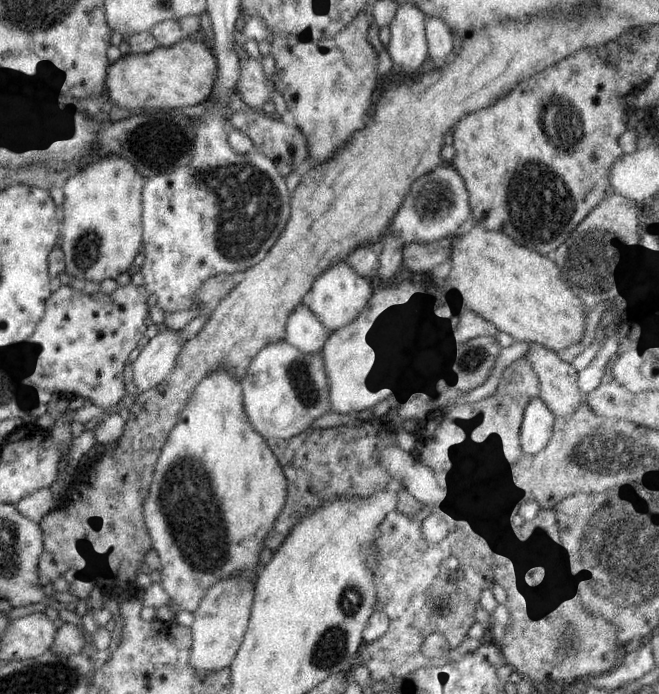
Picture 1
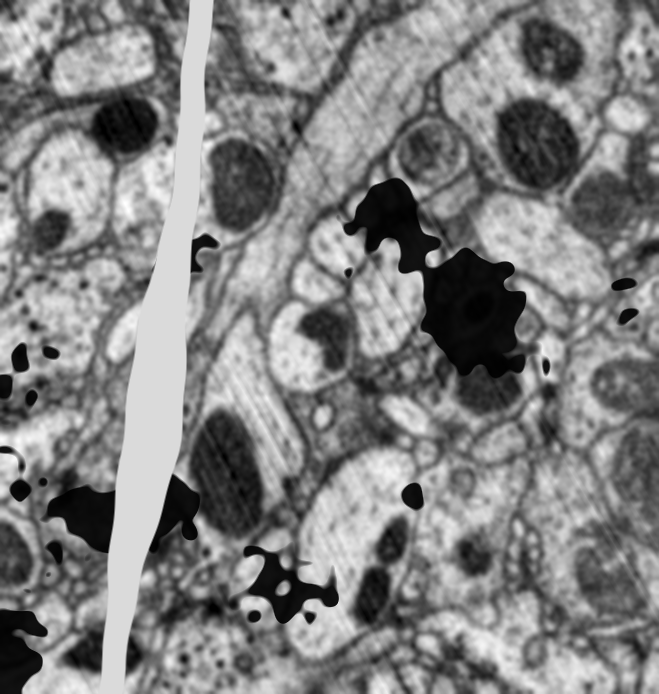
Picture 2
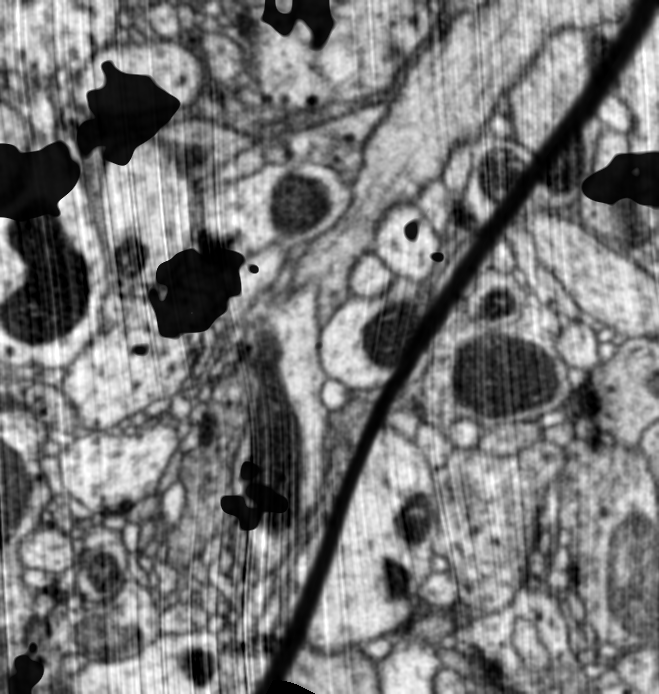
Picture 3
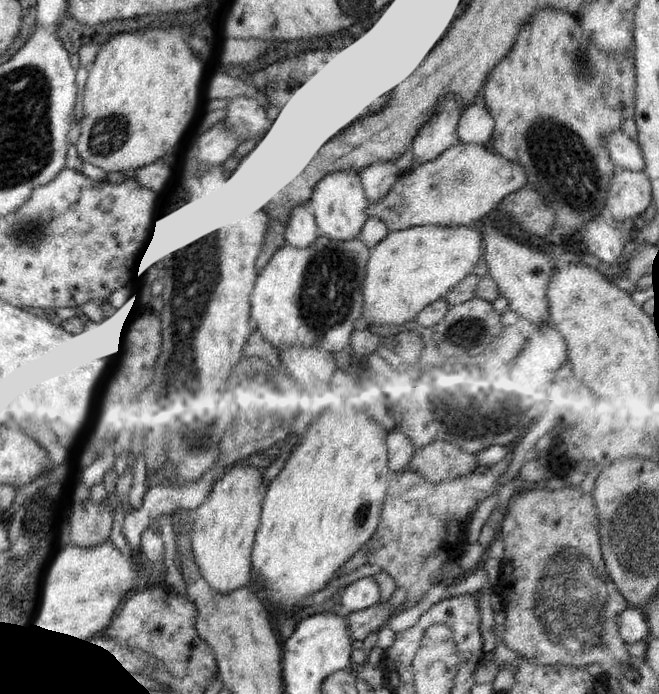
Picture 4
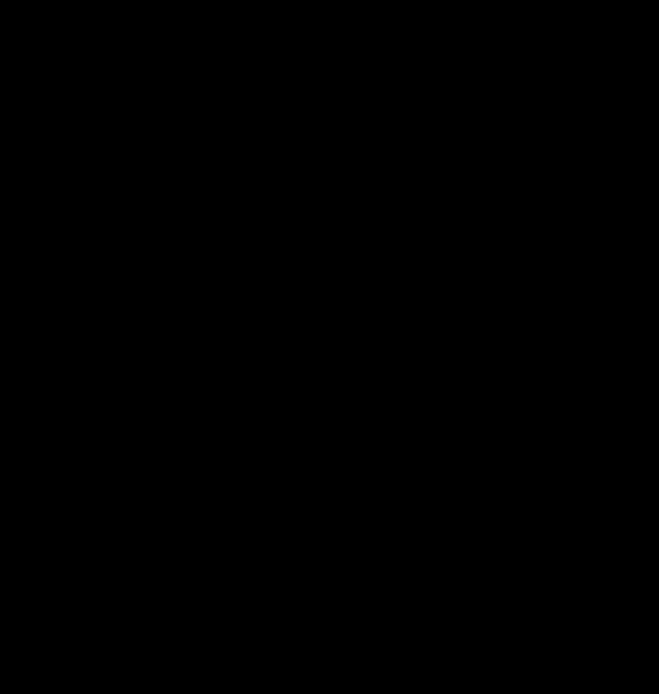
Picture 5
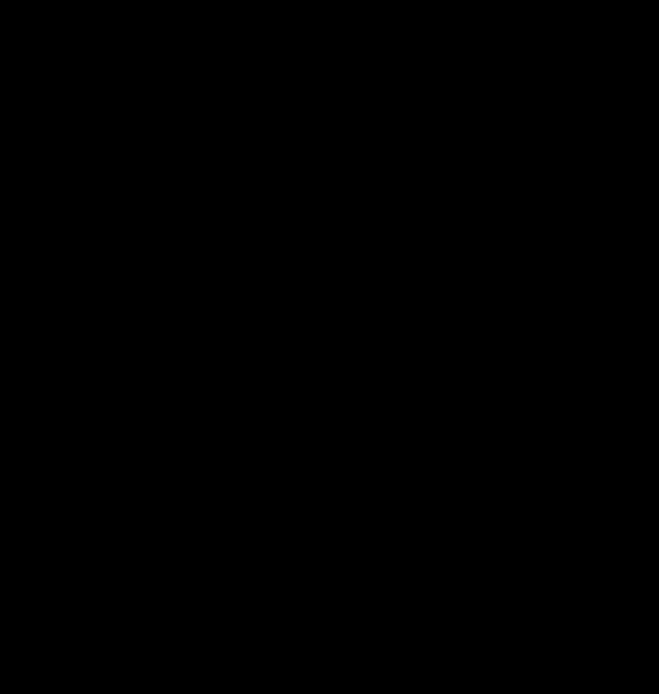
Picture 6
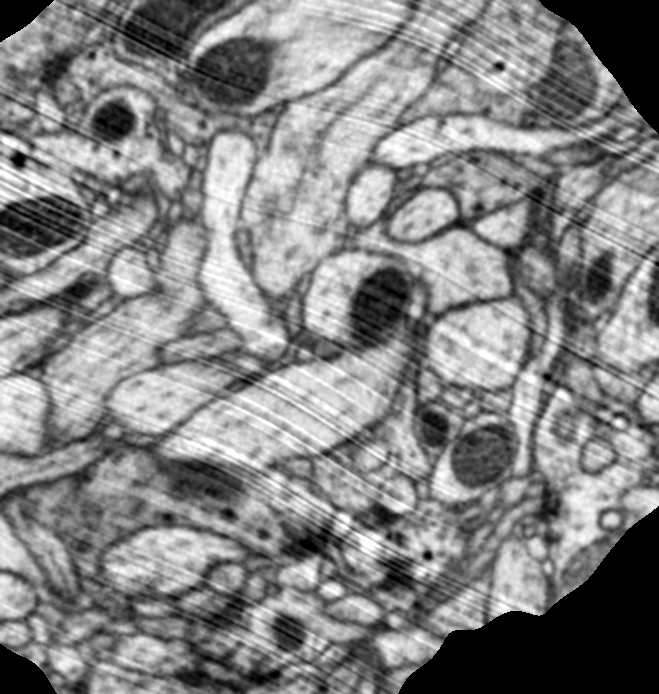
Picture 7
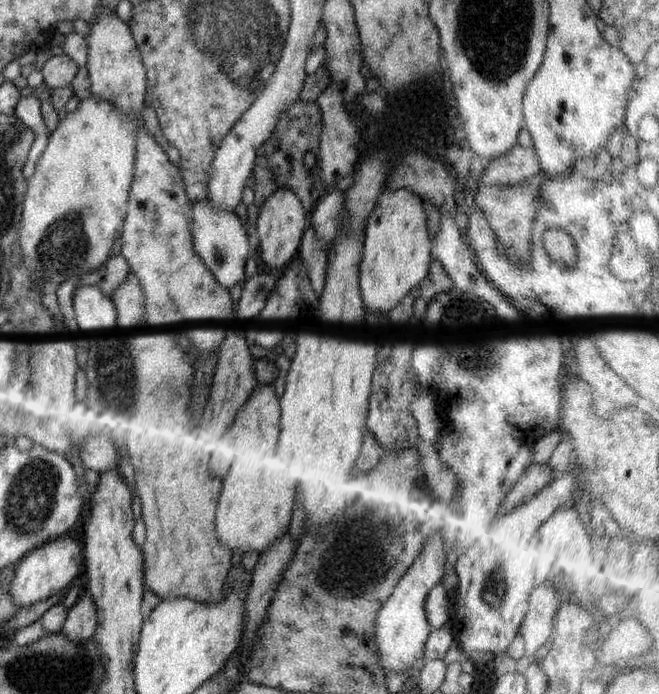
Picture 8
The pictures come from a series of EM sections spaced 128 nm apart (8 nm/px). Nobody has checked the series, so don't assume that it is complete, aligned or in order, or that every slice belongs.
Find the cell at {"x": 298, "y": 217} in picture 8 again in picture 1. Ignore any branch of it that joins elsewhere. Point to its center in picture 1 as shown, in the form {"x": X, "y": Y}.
{"x": 337, "y": 297}

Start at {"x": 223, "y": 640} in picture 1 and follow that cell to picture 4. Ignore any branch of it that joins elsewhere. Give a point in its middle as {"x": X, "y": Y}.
{"x": 223, "y": 534}

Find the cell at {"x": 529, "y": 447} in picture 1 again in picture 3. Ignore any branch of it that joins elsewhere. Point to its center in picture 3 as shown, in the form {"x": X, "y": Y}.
{"x": 578, "y": 347}

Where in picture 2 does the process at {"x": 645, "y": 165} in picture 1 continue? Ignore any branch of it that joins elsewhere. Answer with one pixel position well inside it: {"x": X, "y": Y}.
{"x": 633, "y": 117}

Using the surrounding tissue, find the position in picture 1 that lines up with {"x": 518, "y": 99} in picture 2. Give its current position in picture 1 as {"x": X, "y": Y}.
{"x": 520, "y": 151}

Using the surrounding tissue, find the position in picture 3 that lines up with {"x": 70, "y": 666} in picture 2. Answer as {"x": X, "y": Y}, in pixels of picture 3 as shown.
{"x": 151, "y": 673}

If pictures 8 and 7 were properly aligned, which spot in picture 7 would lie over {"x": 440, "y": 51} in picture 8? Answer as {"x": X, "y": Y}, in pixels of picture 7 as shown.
{"x": 655, "y": 246}

